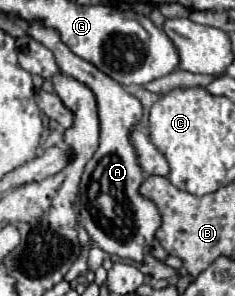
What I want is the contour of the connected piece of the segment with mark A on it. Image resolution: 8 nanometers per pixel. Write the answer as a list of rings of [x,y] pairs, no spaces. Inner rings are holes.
[[[32,22],[30,28],[28,28],[28,34],[34,40],[42,42],[48,50],[52,50],[54,58],[56,58],[56,64],[60,66],[60,72],[78,80],[78,82],[84,82],[94,92],[96,102],[98,102],[100,146],[94,152],[92,160],[86,164],[84,174],[82,174],[82,182],[80,182],[80,206],[82,206],[80,214],[84,218],[84,228],[88,230],[92,242],[100,250],[104,250],[108,254],[116,254],[120,258],[134,260],[134,262],[144,262],[144,258],[152,252],[152,242],[156,240],[156,232],[160,230],[162,218],[160,218],[158,206],[138,192],[140,184],[146,180],[146,174],[138,164],[138,154],[136,154],[136,148],[130,140],[130,134],[142,118],[140,100],[136,96],[132,96],[130,92],[126,92],[126,88],[120,82],[106,76],[94,64],[90,64],[90,62],[78,58],[76,54],[72,54],[70,48],[66,48],[66,44],[62,44],[60,36],[52,28],[44,28],[42,24]],[[98,194],[110,194],[116,200],[116,204],[124,206],[124,210],[130,216],[126,220],[122,220],[122,224],[116,224],[116,222],[108,220],[92,204],[92,200]]]

